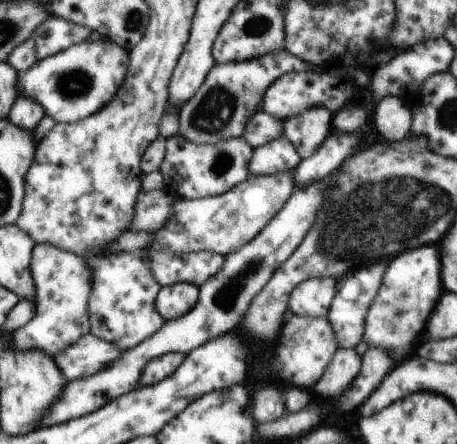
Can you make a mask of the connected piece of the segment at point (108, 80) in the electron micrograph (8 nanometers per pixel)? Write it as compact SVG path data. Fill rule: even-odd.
M110 39L82 41L62 52L57 52L52 57L37 62L25 73L19 74L17 92L38 101L44 107L45 114L52 116L57 123L77 123L97 113L113 99L126 78L129 67L129 52L128 48L122 48Z

